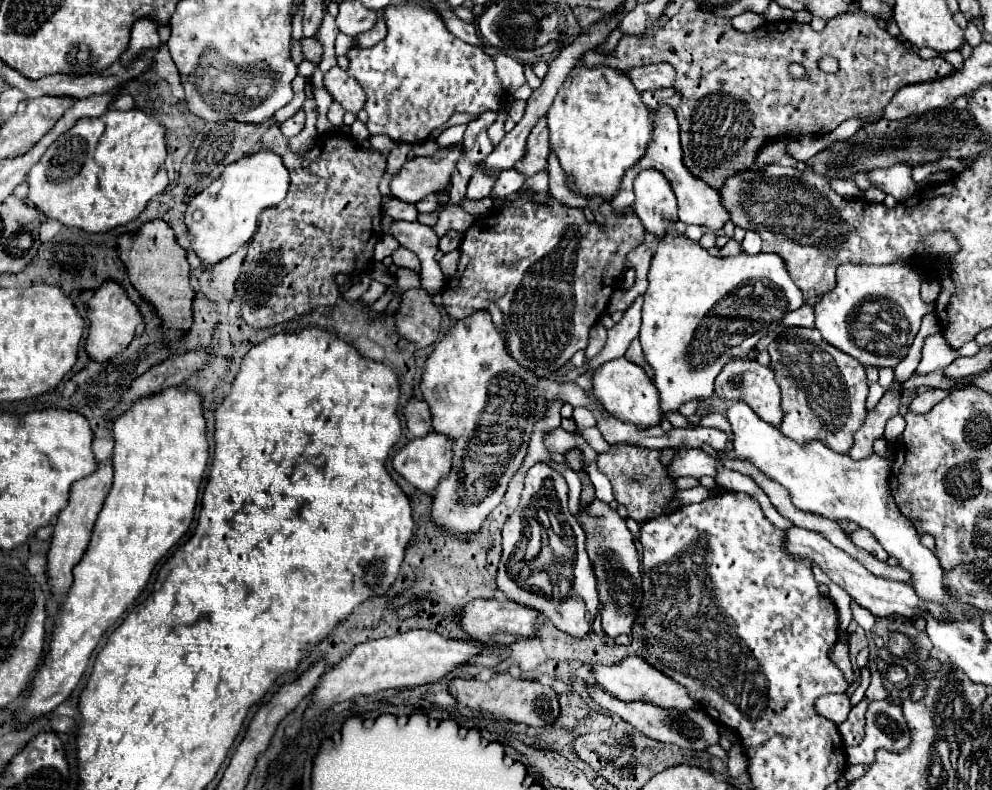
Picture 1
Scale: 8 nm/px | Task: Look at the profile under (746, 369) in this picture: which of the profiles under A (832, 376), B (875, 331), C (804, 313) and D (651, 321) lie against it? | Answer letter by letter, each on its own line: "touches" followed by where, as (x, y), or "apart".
A: touches (780, 393)
B: apart
C: apart
D: touches (721, 370)

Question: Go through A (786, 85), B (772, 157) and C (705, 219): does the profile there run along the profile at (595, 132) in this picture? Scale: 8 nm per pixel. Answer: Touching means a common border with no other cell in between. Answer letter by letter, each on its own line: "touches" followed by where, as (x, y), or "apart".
A: touches (603, 66)
B: apart
C: touches (640, 160)

